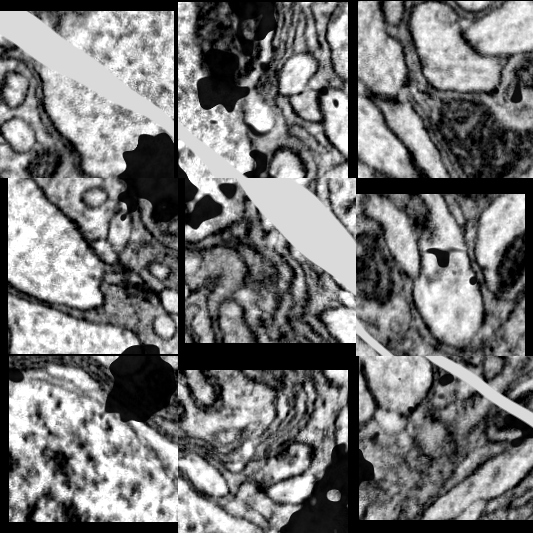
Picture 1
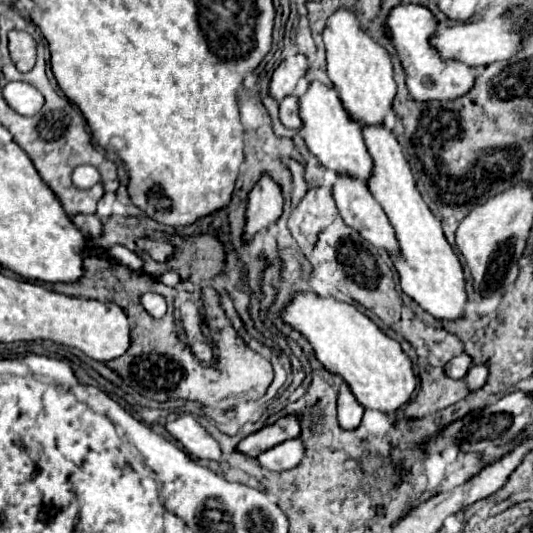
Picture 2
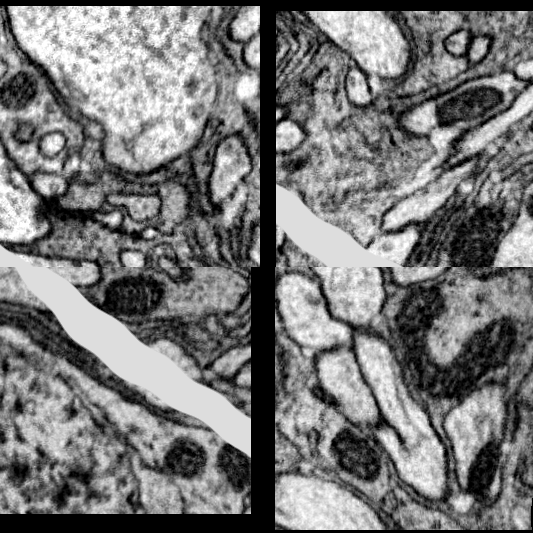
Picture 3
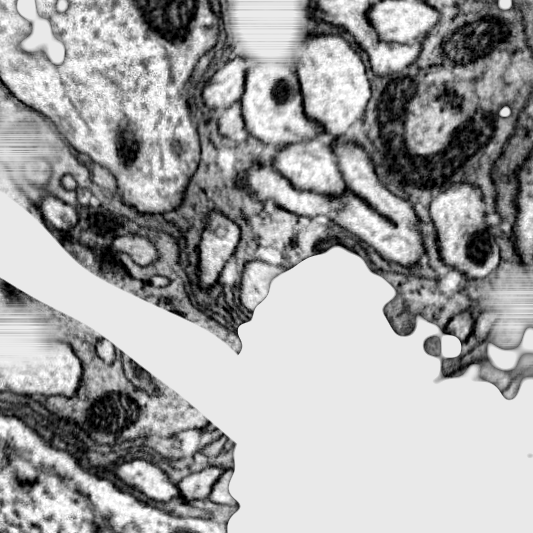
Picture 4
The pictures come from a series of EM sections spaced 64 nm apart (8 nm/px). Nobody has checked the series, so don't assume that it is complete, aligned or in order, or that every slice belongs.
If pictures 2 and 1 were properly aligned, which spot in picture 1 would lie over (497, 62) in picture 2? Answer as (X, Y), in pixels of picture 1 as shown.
(513, 55)

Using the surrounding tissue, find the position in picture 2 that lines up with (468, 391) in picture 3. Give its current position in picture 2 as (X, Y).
(479, 208)

